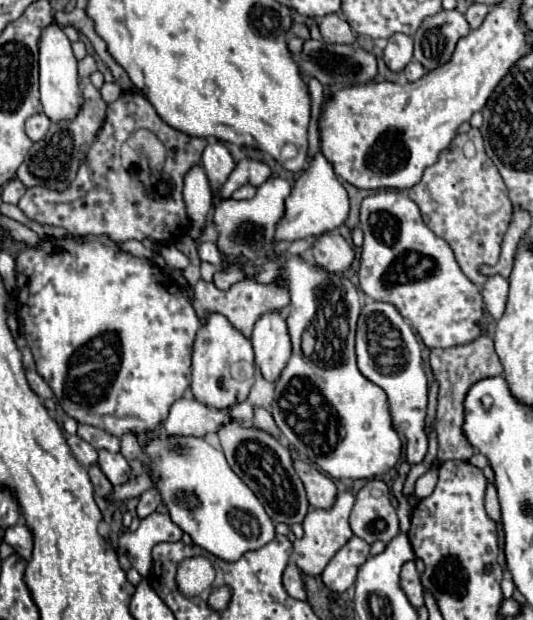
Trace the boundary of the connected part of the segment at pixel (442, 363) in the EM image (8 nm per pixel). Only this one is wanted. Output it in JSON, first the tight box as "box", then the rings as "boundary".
{"box":[431,337,503,463],"boundary":[[[479,337],[467,345],[451,347],[451,349],[431,349],[431,369],[433,377],[439,383],[439,395],[437,395],[437,419],[435,419],[435,431],[437,431],[437,443],[439,443],[439,463],[447,459],[461,459],[469,461],[473,455],[473,447],[467,443],[461,425],[463,425],[463,399],[473,383],[485,377],[501,375],[503,367],[501,361],[493,349],[491,337]]]}

